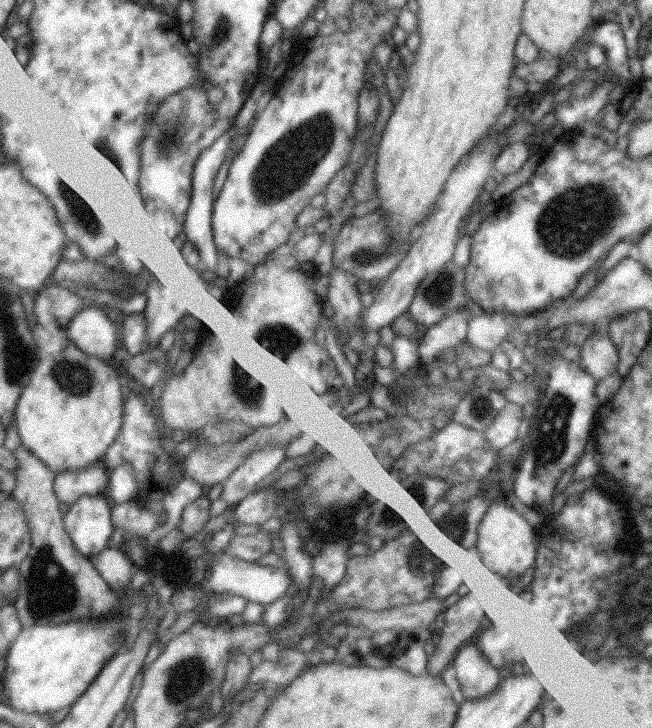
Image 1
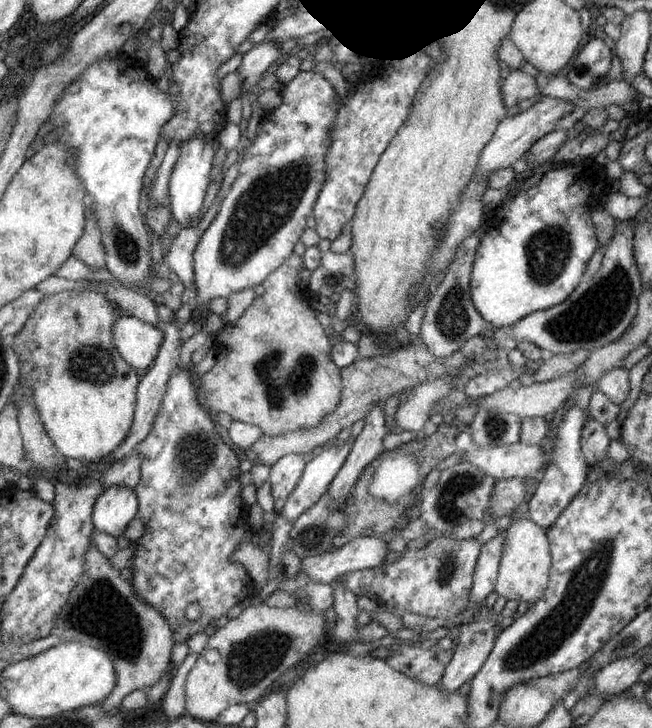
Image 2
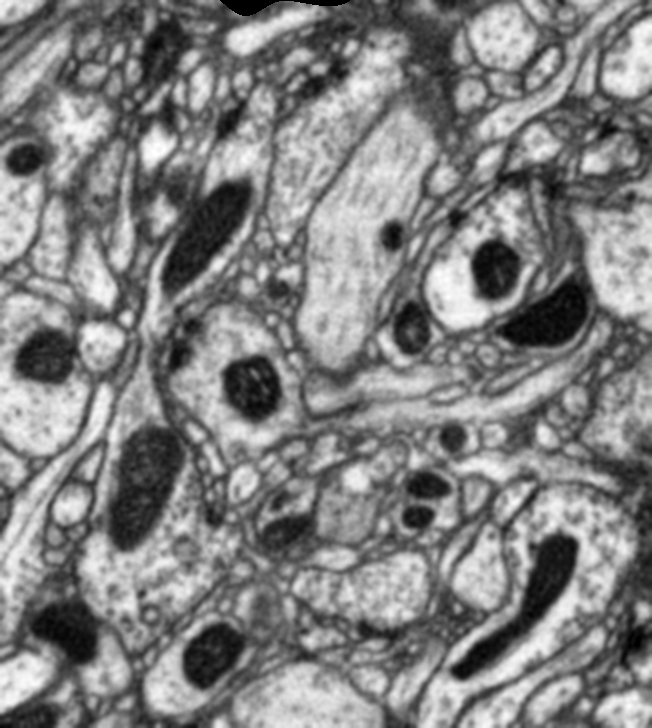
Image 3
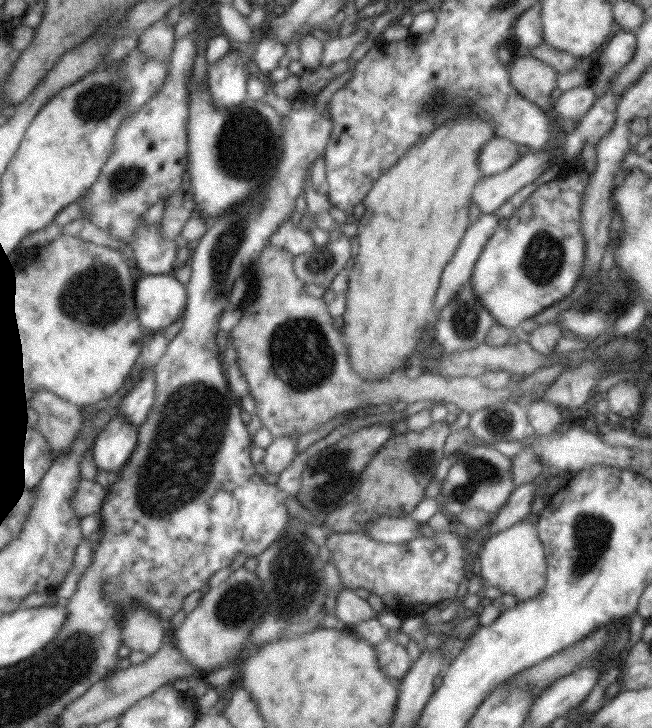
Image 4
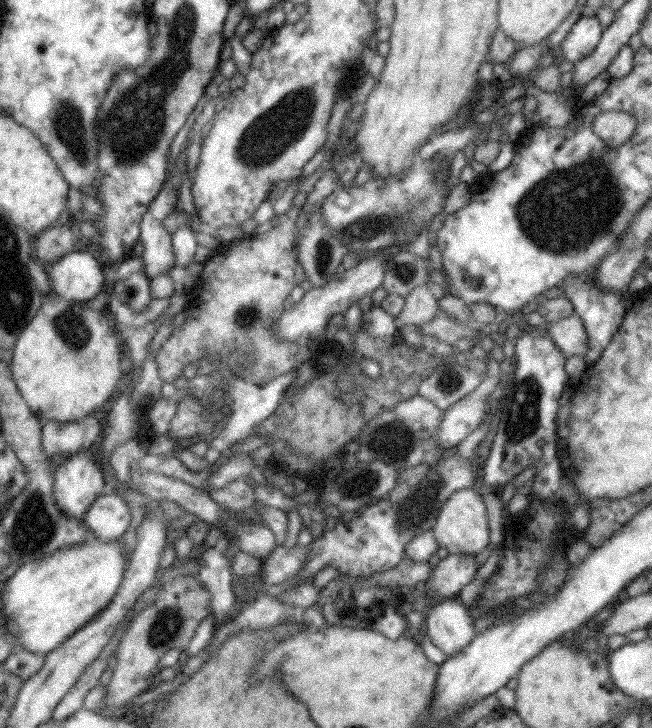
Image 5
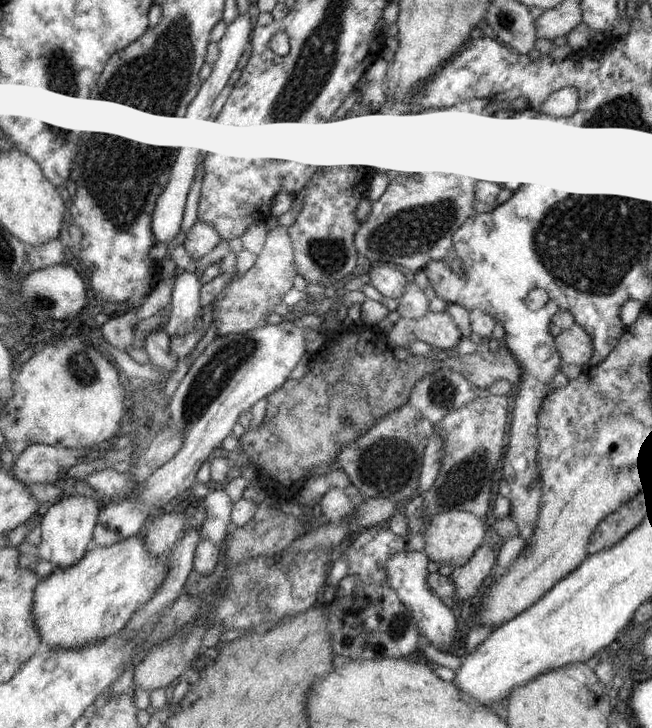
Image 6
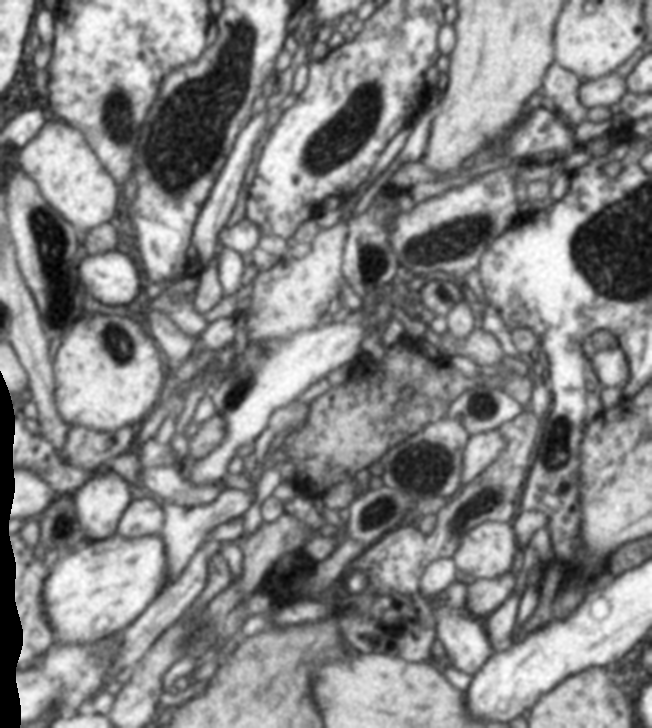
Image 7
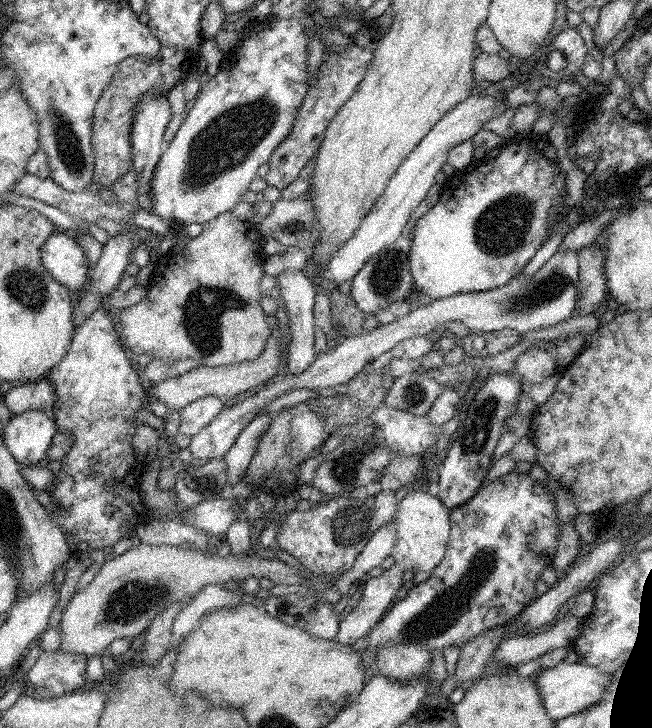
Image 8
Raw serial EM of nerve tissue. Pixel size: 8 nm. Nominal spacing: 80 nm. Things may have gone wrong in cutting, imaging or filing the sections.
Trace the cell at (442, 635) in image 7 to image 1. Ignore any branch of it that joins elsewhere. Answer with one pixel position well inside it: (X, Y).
(478, 679)

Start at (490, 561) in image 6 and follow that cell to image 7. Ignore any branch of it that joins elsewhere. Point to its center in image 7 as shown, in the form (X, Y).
(485, 596)

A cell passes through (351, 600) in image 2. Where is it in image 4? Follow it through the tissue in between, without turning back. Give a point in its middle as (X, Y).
(352, 610)

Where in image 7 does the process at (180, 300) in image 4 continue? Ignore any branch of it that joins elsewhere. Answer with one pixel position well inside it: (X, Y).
(111, 278)

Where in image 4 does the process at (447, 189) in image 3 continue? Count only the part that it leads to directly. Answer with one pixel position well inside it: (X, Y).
(499, 155)

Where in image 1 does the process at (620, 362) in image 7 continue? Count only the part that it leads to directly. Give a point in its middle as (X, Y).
(599, 358)

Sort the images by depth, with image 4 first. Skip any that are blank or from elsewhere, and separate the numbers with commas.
4, 3, 2, 8, 1, 5, 7, 6

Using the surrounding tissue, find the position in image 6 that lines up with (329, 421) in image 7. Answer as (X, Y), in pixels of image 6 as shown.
(293, 419)

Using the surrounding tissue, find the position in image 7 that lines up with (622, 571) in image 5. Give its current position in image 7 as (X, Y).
(644, 610)

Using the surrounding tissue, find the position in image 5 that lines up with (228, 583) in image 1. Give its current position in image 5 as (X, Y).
(219, 529)

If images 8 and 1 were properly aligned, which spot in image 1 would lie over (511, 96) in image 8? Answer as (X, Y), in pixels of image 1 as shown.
(554, 95)

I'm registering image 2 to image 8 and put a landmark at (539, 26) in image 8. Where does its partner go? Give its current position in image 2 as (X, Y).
(567, 42)

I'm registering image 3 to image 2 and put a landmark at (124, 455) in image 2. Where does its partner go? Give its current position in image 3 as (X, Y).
(80, 458)

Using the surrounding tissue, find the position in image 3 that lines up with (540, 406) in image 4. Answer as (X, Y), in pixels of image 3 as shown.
(494, 423)

